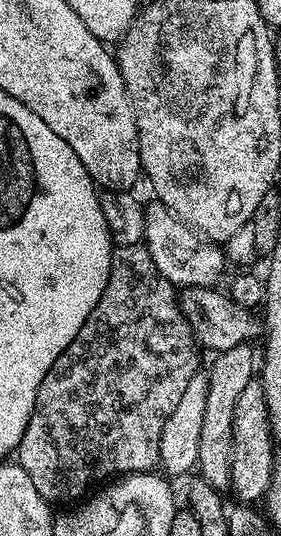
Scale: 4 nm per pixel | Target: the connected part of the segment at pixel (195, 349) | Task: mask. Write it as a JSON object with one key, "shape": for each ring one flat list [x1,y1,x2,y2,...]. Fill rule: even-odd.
{"shape":[[142,243,115,246,112,251,112,266,110,267,110,279,106,283,106,291,102,291,102,299,98,299,98,303,94,307,94,311,90,311,86,323,82,323,82,331,78,331,78,335,70,343,70,347,66,347,66,351,62,351,62,355,58,355,54,367,50,367,50,371,46,371,46,379,42,379,42,387,38,387,30,423,20,440,18,464,26,471,26,475,30,475,34,487,38,487,38,495,42,495,49,503,72,500,75,502,77,499,83,498,93,487,99,486,109,479,116,479,130,473,147,473,155,470,160,464,162,427,166,427,166,419,170,419,170,411,174,411,174,407,178,407,178,399,182,399,186,386,190,384,190,379,194,379,194,375,201,368,200,353,202,354,202,349,196,336,192,333,192,324,186,320,184,312,180,309,177,286,171,285,162,275,162,271,158,271,158,267,154,267,154,259,150,259,148,248]]}

